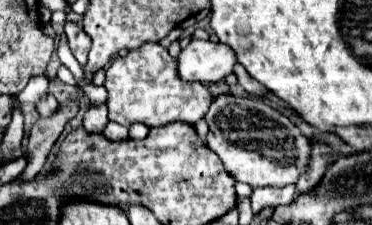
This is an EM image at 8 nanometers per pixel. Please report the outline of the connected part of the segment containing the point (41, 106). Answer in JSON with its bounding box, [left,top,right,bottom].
[37,94,59,116]

